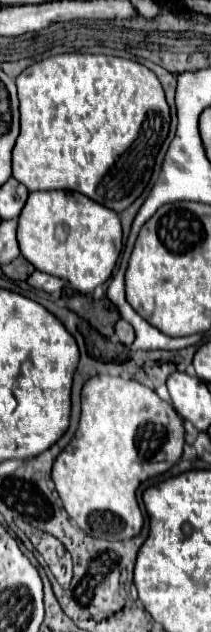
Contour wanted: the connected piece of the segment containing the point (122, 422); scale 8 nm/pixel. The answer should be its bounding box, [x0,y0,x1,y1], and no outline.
[51,373,185,541]

